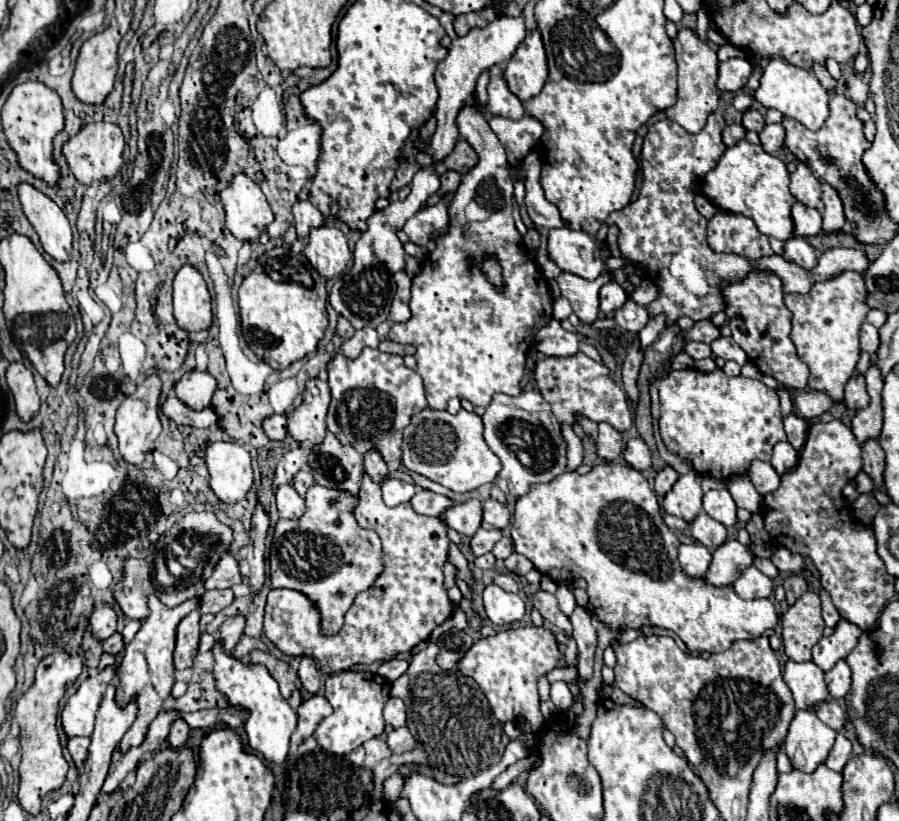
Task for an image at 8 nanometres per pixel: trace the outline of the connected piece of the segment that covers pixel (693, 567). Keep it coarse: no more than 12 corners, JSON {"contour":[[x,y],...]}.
{"contour":[[680,544],[684,574],[704,576],[712,554],[706,546]]}

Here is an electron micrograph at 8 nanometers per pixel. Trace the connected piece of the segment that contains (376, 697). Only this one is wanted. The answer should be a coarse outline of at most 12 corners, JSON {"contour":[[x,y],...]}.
{"contour":[[346,670],[328,676],[332,716],[314,738],[350,754],[384,732],[390,682]]}

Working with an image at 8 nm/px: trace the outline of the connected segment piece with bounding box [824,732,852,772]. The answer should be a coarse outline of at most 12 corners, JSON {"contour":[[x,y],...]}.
{"contour":[[844,734],[824,760],[830,770],[842,772],[852,754],[852,744]]}

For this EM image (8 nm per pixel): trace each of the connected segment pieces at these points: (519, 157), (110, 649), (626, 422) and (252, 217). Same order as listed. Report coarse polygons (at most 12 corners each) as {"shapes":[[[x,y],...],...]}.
{"shapes":[[[492,116],[490,128],[518,168],[538,144],[544,126],[520,120]],[[118,632],[104,640],[104,652],[118,654],[124,650],[122,636]],[[544,356],[536,388],[560,424],[632,426],[626,392],[588,358]],[[236,174],[220,192],[226,228],[242,242],[274,214],[260,186]]]}

